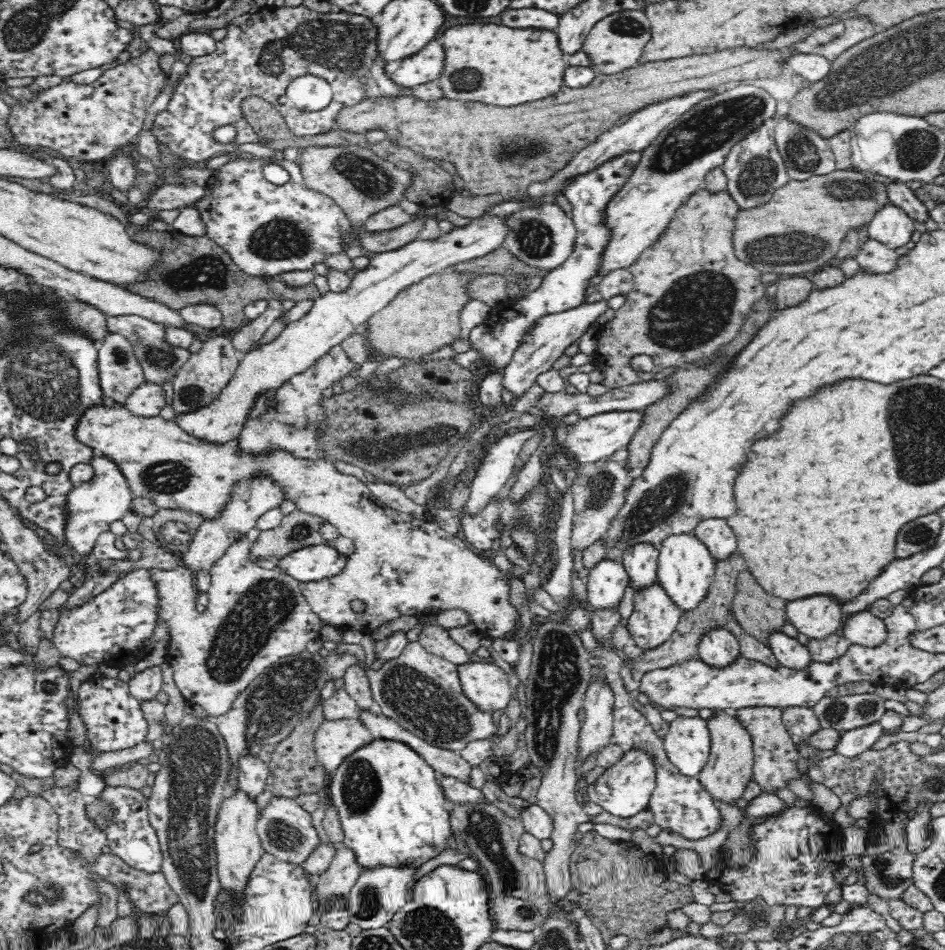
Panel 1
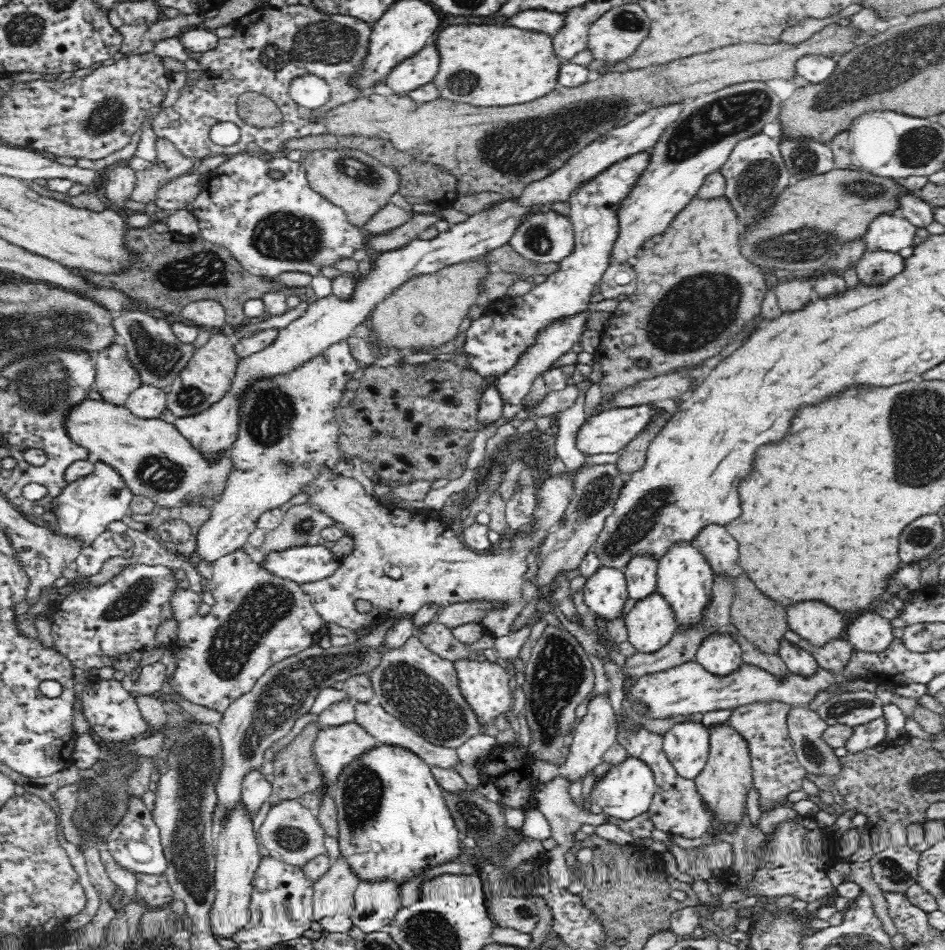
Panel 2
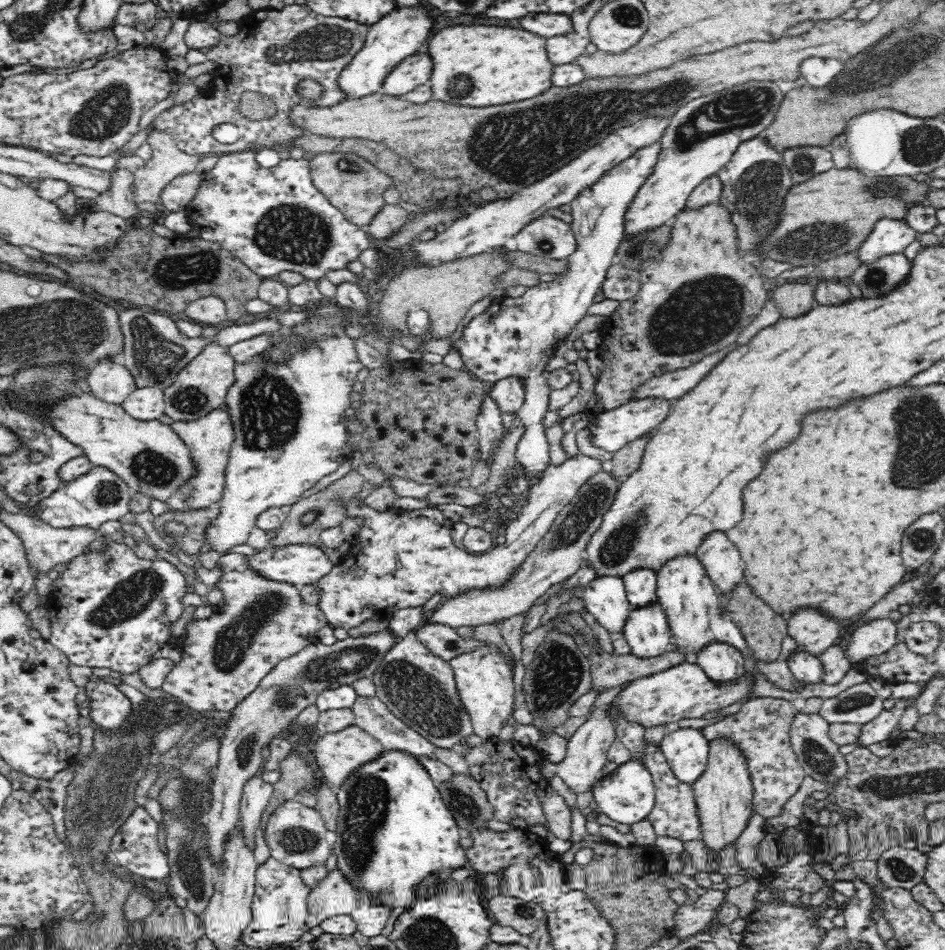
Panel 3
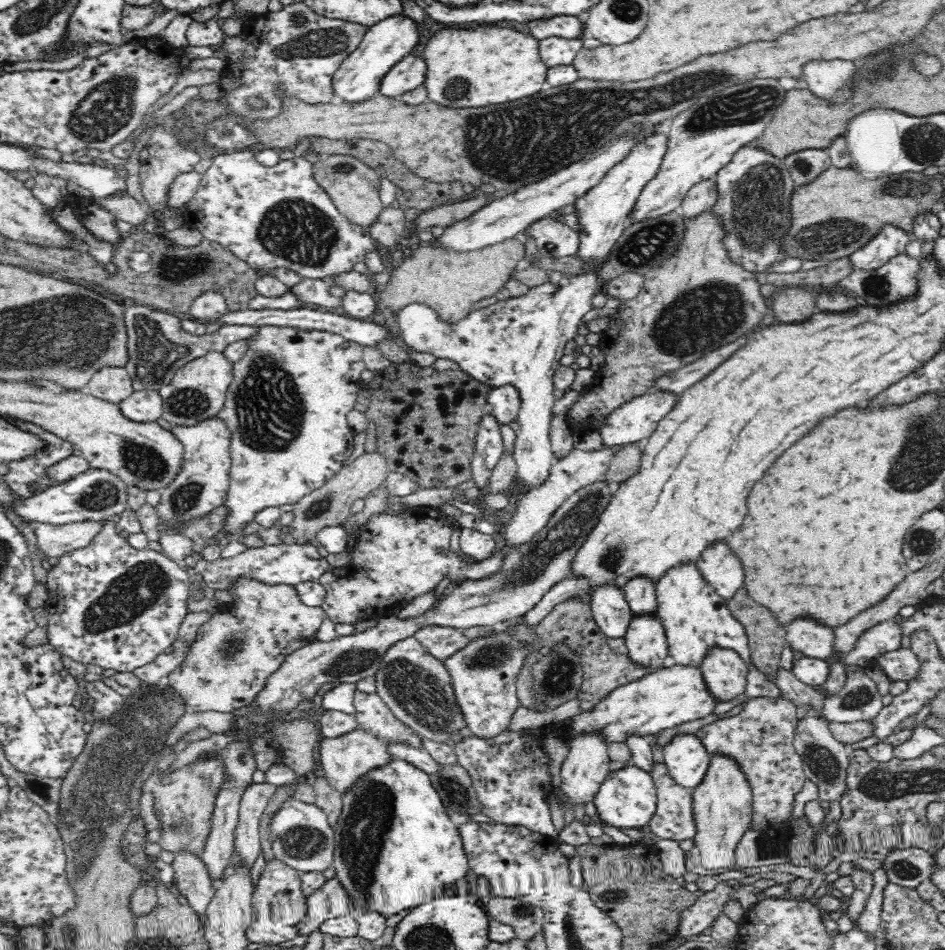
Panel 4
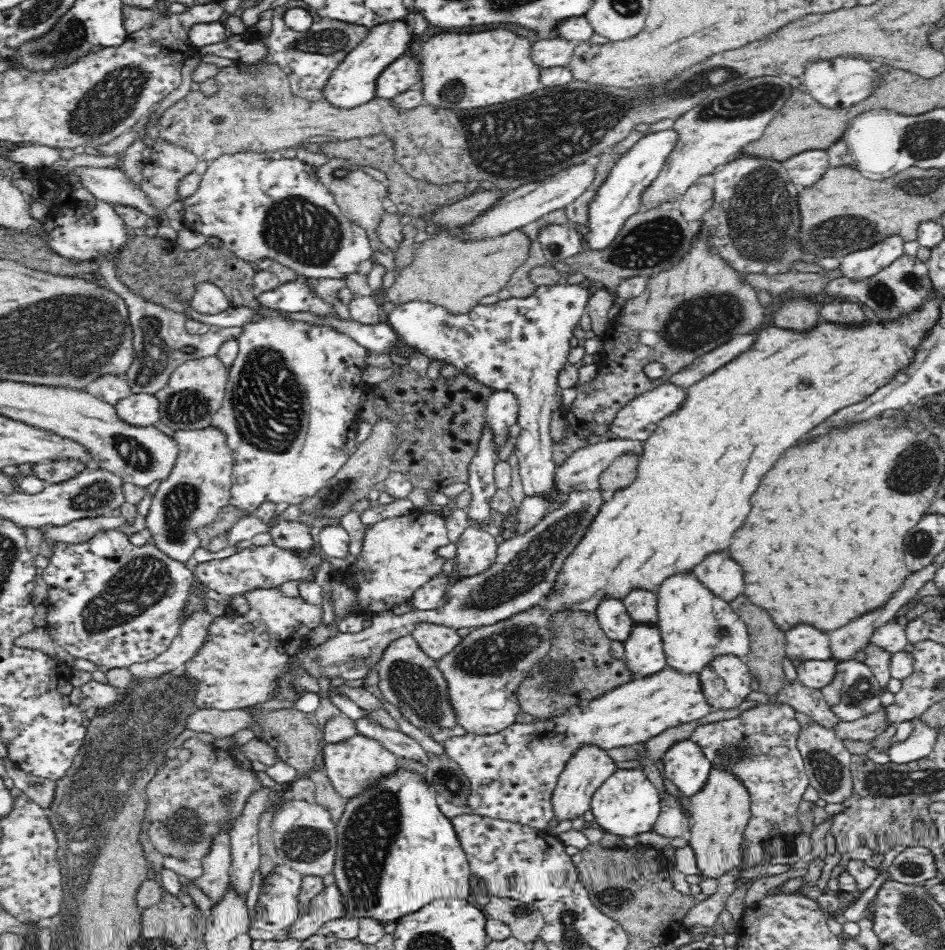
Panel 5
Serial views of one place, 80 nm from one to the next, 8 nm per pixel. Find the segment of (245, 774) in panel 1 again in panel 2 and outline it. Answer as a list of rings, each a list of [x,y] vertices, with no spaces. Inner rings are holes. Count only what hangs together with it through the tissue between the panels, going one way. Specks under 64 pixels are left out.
[[[254,770],[244,778],[241,802],[250,823],[258,816],[258,810],[269,800],[271,793],[272,786],[260,770]]]

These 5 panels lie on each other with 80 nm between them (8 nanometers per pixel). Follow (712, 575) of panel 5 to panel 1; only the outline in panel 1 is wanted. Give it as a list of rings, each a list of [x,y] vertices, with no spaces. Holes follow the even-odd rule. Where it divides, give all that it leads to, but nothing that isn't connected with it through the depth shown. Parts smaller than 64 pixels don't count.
[[[704,520],[693,535],[704,544],[715,562],[724,563],[736,552],[736,536],[728,528],[726,520]]]

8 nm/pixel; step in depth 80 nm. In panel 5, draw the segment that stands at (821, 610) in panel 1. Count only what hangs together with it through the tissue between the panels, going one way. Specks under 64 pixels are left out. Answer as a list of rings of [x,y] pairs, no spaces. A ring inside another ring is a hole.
[[[795,626],[785,633],[786,658],[784,658],[785,681],[794,682],[798,677],[797,668],[792,662],[830,659],[827,633],[820,634],[810,626]]]

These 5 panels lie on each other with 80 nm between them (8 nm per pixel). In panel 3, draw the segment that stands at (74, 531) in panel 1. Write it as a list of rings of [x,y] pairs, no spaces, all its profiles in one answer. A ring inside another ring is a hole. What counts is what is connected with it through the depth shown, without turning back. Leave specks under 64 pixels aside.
[[[92,467],[86,474],[77,476],[72,482],[63,482],[58,490],[51,492],[48,496],[37,500],[35,503],[26,506],[19,505],[21,511],[26,512],[31,517],[35,517],[42,522],[48,523],[56,528],[82,526],[97,528],[108,519],[118,520],[129,512],[129,500],[132,489],[123,482],[123,480],[114,474],[111,470],[104,467]]]

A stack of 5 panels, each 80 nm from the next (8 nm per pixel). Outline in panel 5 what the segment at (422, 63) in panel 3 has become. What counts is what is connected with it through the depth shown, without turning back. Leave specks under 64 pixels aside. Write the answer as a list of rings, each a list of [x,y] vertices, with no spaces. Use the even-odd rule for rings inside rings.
[[[402,55],[394,59],[375,80],[375,96],[383,99],[391,99],[401,92],[407,91],[414,84],[415,77],[420,72],[420,66],[409,55]]]

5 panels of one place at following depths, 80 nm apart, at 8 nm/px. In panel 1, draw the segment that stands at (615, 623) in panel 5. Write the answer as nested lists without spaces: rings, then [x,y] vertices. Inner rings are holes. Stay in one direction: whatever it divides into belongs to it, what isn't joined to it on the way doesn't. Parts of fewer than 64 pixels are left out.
[[[604,559],[589,570],[587,577],[586,605],[592,611],[617,610],[629,580],[623,564]]]

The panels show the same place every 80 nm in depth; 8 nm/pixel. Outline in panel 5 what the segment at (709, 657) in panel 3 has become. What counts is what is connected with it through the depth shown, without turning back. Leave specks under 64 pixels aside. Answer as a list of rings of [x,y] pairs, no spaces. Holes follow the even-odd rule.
[[[720,656],[699,674],[703,699],[714,711],[734,710],[753,691],[752,677],[744,658]]]

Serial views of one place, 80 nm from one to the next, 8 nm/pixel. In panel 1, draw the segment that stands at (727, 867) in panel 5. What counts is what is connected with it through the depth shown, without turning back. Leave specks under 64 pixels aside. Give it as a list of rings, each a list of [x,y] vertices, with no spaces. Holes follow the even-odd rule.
[[[718,711],[707,720],[711,736],[711,749],[706,766],[697,774],[701,788],[712,801],[729,807],[744,797],[747,787],[753,780],[753,742],[751,736],[743,730],[732,712]]]

